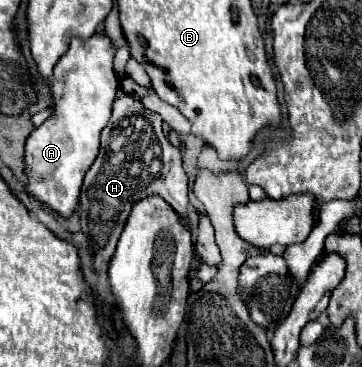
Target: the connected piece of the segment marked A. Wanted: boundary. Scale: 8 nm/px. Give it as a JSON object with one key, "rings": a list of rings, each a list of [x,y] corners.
{"rings":[[[95,33],[87,41],[73,39],[69,51],[55,65],[49,83],[53,115],[35,127],[25,143],[27,191],[63,219],[69,219],[79,205],[83,177],[99,153],[99,135],[113,111],[119,89],[113,55],[115,49],[105,33]]]}

